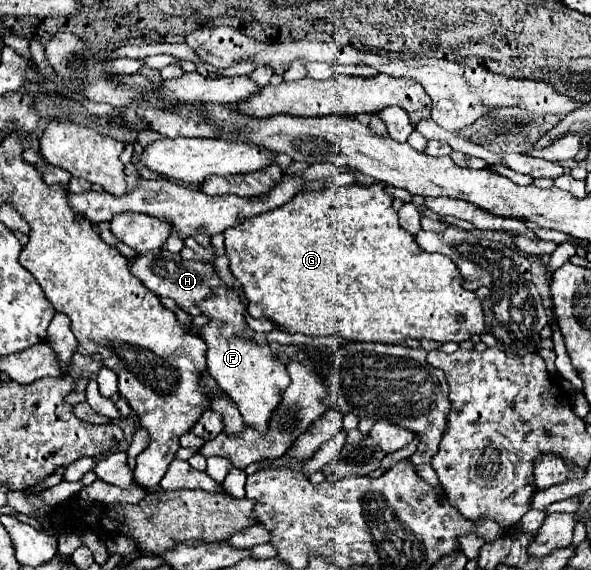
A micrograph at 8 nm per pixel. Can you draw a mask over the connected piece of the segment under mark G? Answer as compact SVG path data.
M373 183L373 185L349 185L349 187L325 187L321 191L311 191L311 193L297 193L289 203L275 211L267 211L263 215L251 217L243 221L237 227L229 227L223 231L225 235L225 253L229 257L229 267L231 273L239 279L243 285L243 291L247 295L247 311L251 317L261 319L265 315L271 319L279 329L287 329L289 333L303 333L303 335L341 335L349 341L379 341L385 344L403 343L405 339L433 339L439 343L445 341L467 341L475 333L483 333L485 329L485 313L483 313L483 301L475 295L475 291L469 291L463 287L463 277L459 275L457 265L441 255L441 253L425 253L419 249L415 237L407 231L403 231L397 223L397 211L391 207L393 197L383 191L383 183Z

